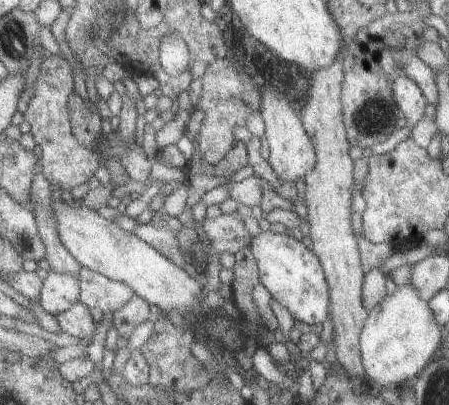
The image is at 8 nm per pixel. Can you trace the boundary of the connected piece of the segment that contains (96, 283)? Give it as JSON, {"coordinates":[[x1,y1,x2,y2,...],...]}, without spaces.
{"coordinates":[[84,268,81,277,81,302,89,308,99,308,105,315,125,307,136,293,125,283,113,281,97,271]]}

